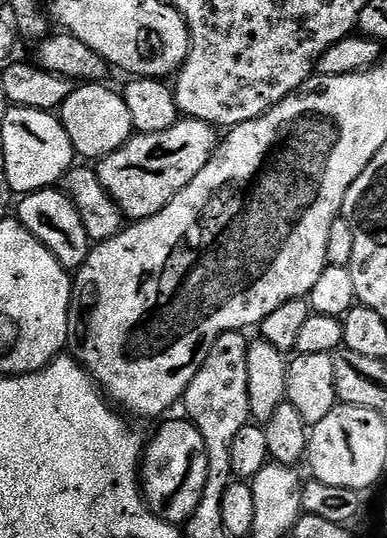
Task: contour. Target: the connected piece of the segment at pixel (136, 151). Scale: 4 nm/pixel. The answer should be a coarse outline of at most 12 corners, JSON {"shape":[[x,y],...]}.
{"shape":[[186,117],[98,160],[128,220],[153,217],[215,155]]}

